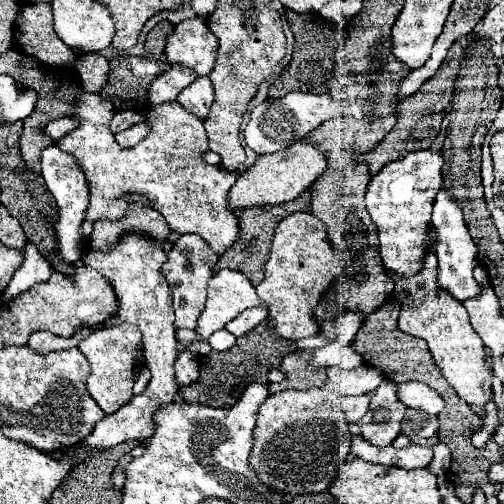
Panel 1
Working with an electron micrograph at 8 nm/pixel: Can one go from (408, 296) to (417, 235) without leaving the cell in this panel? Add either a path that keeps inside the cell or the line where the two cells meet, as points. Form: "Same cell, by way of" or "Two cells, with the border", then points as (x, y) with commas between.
Two cells, with the border (388, 273), (409, 277), (420, 272), (427, 255), (427, 232), (432, 227)

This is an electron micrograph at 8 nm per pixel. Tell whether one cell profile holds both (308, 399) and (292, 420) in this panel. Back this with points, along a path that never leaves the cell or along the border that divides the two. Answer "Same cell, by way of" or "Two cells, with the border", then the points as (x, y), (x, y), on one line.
Same cell, by way of (294, 415)

